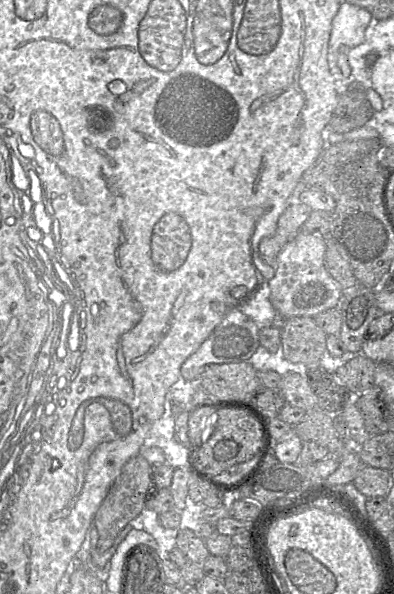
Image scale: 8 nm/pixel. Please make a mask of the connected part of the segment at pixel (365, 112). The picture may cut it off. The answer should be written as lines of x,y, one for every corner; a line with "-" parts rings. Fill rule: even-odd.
352,82
347,91
339,96
328,125
331,131
347,133
366,125
374,113
364,86
359,82

